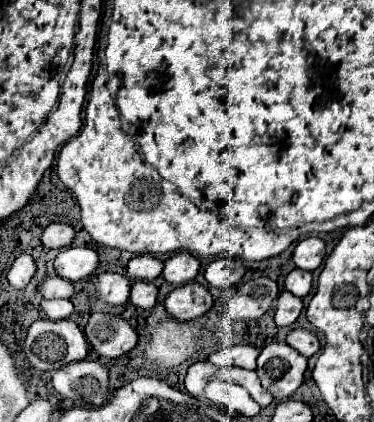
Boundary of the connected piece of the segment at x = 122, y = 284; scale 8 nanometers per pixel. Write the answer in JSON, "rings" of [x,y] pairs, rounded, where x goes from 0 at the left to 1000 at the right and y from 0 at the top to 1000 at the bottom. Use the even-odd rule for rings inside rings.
{"rings":[[[275,645],[254,664],[259,701],[297,725],[334,720],[345,711],[345,682],[350,682],[350,668],[334,654],[307,645]]]}

